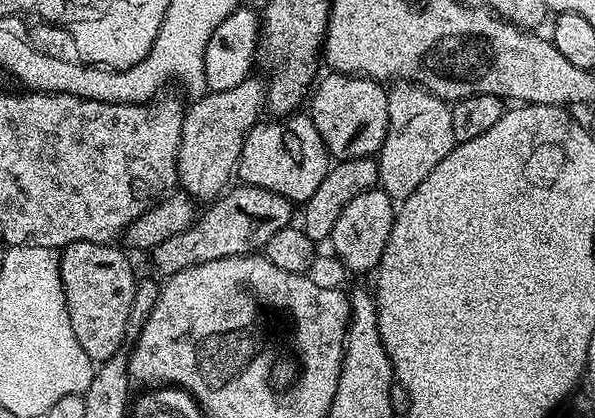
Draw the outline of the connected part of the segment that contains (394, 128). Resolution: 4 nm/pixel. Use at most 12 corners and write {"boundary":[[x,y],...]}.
{"boundary":[[388,90],[377,180],[400,203],[453,149],[450,102]]}

